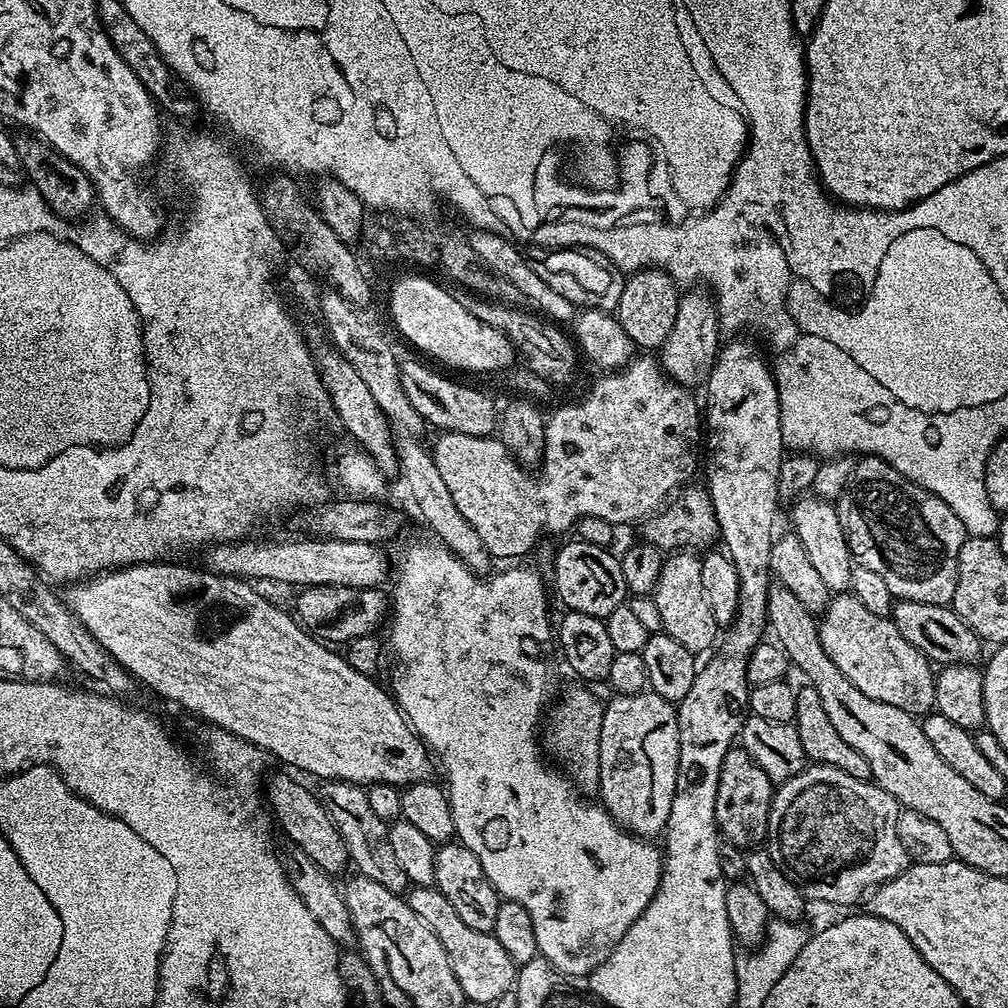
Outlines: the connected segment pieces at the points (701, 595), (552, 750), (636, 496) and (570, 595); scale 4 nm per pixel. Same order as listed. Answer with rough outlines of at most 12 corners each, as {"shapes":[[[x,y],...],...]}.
{"shapes":[[[676,550],[658,574],[662,630],[703,654],[718,625],[701,557]],[[572,688],[543,747],[585,793],[600,786],[604,704]],[[652,354],[547,417],[531,471],[447,430],[438,474],[493,558],[643,522],[696,472],[702,408]],[[557,550],[550,584],[567,611],[607,620],[629,595],[617,553]]]}

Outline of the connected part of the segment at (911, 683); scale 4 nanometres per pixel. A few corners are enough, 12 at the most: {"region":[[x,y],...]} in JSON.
{"region":[[851,594],[818,624],[830,662],[869,698],[928,714],[933,665]]}

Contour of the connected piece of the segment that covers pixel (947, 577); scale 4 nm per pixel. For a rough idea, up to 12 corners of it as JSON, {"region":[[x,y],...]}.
{"region":[[877,456],[834,507],[896,600],[951,605],[958,514]]}

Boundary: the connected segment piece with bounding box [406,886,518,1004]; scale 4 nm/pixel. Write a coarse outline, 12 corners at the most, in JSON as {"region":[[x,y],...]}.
{"region":[[431,887],[410,910],[434,930],[465,1001],[496,1004],[517,965],[491,932],[473,930]]}

